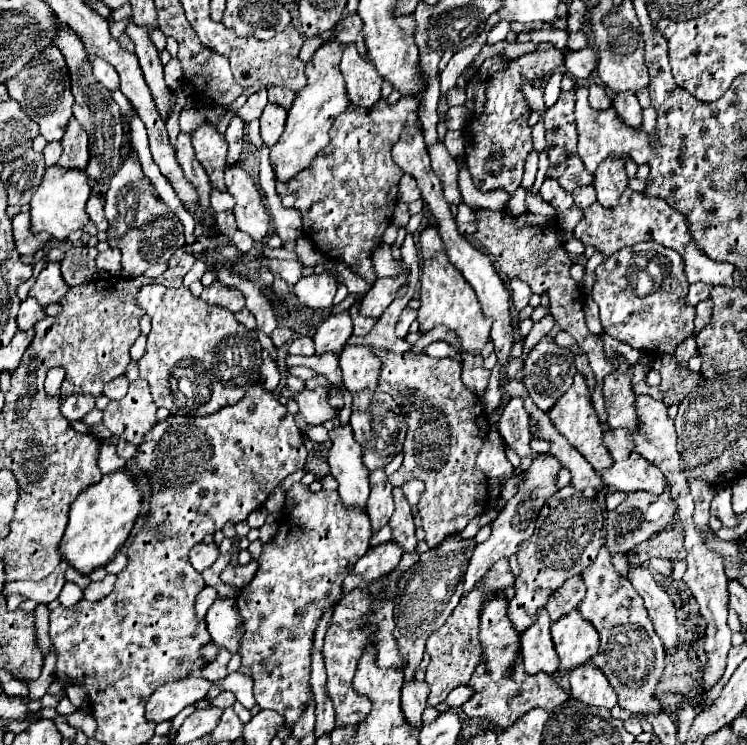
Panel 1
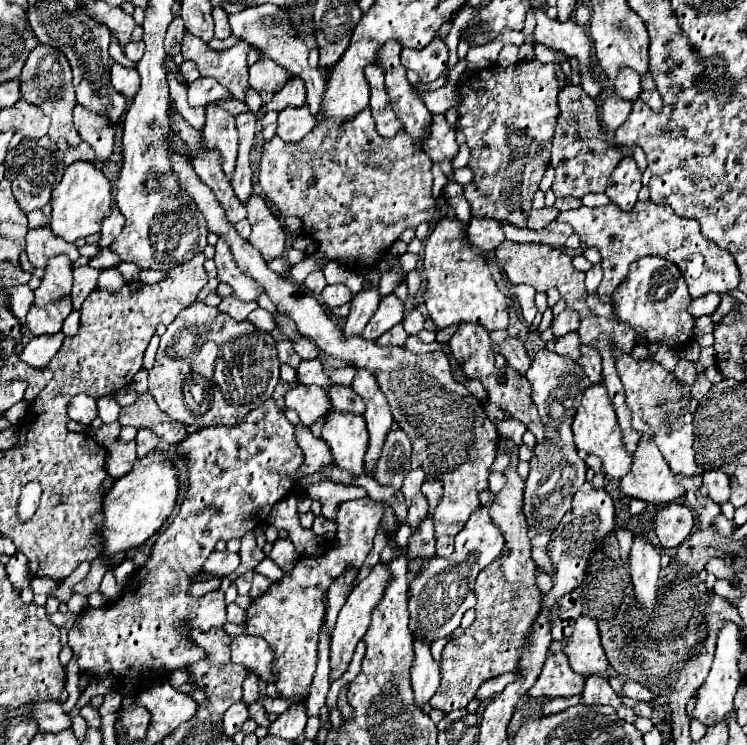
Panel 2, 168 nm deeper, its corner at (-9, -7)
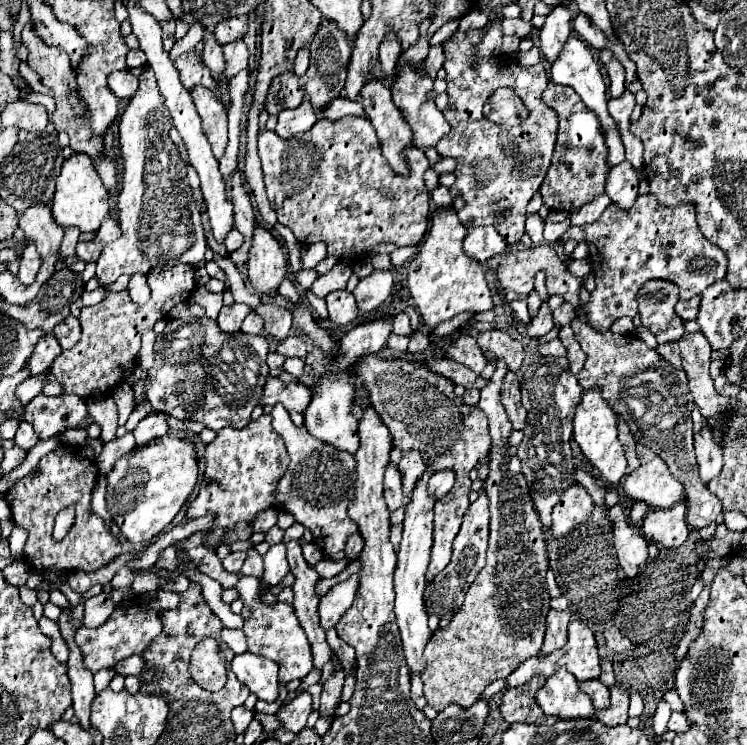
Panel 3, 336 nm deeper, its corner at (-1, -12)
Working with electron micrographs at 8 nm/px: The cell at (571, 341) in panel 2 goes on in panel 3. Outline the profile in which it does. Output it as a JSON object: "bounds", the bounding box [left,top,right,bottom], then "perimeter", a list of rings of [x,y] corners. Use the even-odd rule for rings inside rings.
{"bounds":[539,338,567,356],"perimeter":[[[559,338],[539,344],[539,354],[541,356],[567,356],[567,352],[565,352],[565,348],[563,348]]]}

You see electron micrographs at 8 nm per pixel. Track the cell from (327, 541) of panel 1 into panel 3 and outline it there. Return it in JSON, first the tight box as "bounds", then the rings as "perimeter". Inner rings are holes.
{"bounds":[235,576,313,682],"perimeter":[[[241,576],[235,588],[239,590],[245,606],[249,606],[253,610],[251,618],[245,620],[245,626],[243,626],[243,632],[247,636],[247,644],[249,644],[249,652],[277,662],[281,682],[289,682],[289,680],[297,680],[297,678],[303,680],[313,670],[313,654],[311,654],[307,634],[303,632],[301,624],[297,622],[293,608],[289,604],[281,604],[281,602],[277,602],[275,606],[269,606],[263,600],[259,600],[255,576]]]}

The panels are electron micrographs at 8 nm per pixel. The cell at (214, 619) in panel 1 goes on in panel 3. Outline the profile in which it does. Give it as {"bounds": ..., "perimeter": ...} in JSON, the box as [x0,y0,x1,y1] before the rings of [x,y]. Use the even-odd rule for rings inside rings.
{"bounds":[231,652,279,702],"perimeter":[[[245,652],[233,658],[231,670],[243,684],[247,684],[247,688],[253,694],[257,694],[259,700],[265,700],[265,702],[277,700],[279,678],[277,678],[277,668],[275,664],[271,664],[271,660]]]}

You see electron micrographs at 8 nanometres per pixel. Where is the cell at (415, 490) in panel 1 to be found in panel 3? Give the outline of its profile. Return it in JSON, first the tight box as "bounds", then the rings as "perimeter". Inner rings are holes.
{"bounds":[429,470,455,500],"perimeter":[[[439,470],[435,472],[435,476],[431,476],[431,484],[429,484],[429,492],[435,496],[435,500],[443,498],[455,484],[455,472],[453,470]]]}

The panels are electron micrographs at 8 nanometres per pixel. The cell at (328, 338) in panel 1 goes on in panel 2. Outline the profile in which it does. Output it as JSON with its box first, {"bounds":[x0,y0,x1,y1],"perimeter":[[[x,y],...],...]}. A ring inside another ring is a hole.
{"bounds":[343,289,381,337],"perimeter":[[[363,289],[353,297],[353,305],[347,315],[347,323],[343,327],[343,337],[363,333],[367,321],[373,317],[373,313],[377,309],[379,299],[381,299],[381,295],[377,289]]]}

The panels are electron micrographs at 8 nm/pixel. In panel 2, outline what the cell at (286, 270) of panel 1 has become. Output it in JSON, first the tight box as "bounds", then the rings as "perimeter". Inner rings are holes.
{"bounds":[303,271,327,295],"perimeter":[[[313,271],[313,273],[309,273],[303,285],[305,285],[305,289],[311,291],[313,295],[319,295],[319,293],[323,291],[323,287],[327,285],[327,283],[325,283],[325,277],[323,277],[323,271]]]}

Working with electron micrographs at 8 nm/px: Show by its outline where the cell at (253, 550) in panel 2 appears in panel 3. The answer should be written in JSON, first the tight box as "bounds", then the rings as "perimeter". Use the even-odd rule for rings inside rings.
{"bounds":[241,548,263,578],"perimeter":[[[255,548],[247,550],[247,560],[245,560],[241,572],[257,576],[257,578],[263,576],[263,556],[259,556],[259,552]]]}

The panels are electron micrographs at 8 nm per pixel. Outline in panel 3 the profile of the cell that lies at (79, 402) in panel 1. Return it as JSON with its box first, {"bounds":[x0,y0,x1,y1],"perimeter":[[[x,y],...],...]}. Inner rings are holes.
{"bounds":[21,396,87,440],"perimeter":[[[37,396],[27,406],[23,406],[21,420],[33,424],[41,440],[47,440],[61,430],[77,428],[79,422],[87,416],[87,406],[79,396]]]}

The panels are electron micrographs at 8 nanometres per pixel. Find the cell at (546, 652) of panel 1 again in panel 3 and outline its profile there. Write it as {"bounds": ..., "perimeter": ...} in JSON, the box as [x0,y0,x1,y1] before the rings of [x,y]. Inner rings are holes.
{"bounds":[535,666,595,720],"perimeter":[[[565,666],[547,678],[547,684],[537,692],[535,698],[545,714],[557,716],[559,720],[595,718],[591,698],[579,690],[579,682]]]}

